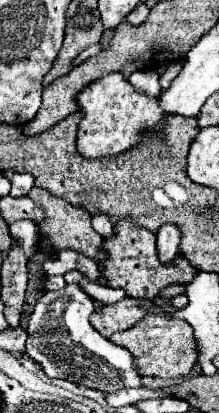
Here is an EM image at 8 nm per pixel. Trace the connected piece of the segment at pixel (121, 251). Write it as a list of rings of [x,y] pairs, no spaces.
[[[122,220],[116,224],[114,236],[104,240],[104,246],[108,252],[108,262],[106,262],[106,270],[102,270],[102,276],[108,280],[112,288],[124,288],[130,298],[154,300],[160,288],[168,284],[192,282],[196,274],[196,268],[192,268],[184,256],[176,260],[176,268],[162,264],[156,252],[156,236],[146,228],[130,224],[128,220]]]

